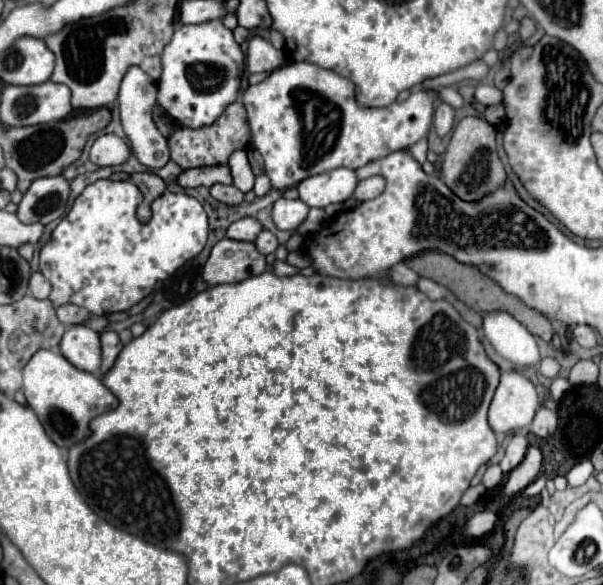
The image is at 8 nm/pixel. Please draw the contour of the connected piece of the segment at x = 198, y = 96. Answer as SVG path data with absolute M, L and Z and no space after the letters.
M221 19L199 25L177 25L171 43L165 47L163 73L157 81L157 103L183 127L211 125L227 105L235 103L241 91L245 55L233 39L233 31Z

